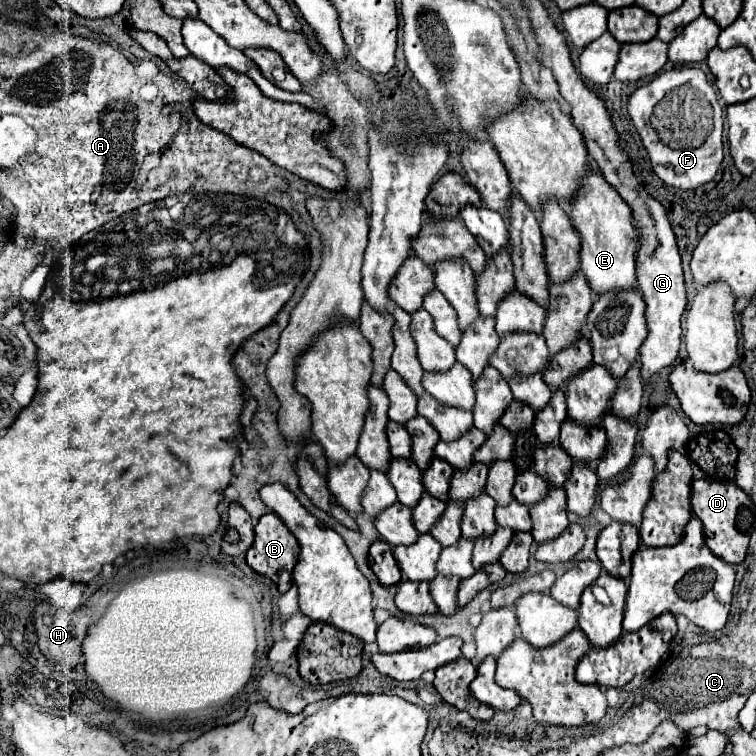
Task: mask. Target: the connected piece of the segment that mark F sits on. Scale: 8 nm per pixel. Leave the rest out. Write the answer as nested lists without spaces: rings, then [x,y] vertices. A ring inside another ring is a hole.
[[[680,67],[664,71],[654,77],[648,85],[638,87],[628,101],[628,113],[640,133],[640,139],[650,155],[654,173],[670,187],[676,189],[696,189],[714,179],[720,163],[722,163],[722,109],[718,105],[714,89],[708,85],[708,79],[702,69],[696,67]],[[672,91],[672,121],[674,125],[658,137],[656,129],[650,123],[652,111],[656,103]],[[698,125],[698,127],[696,127]],[[698,137],[698,139],[696,139]],[[670,143],[670,145],[668,145]]]

